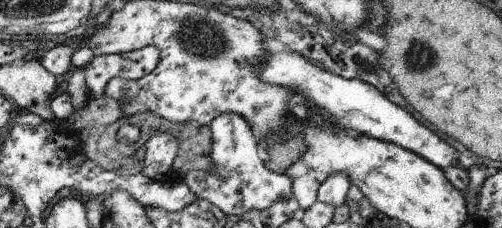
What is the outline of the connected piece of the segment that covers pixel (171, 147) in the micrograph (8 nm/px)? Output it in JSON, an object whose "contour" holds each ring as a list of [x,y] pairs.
{"contour":[[[154,133],[150,141],[144,145],[146,155],[142,159],[142,175],[162,183],[168,179],[168,171],[174,163],[176,151],[178,151],[178,141],[170,133]]]}

